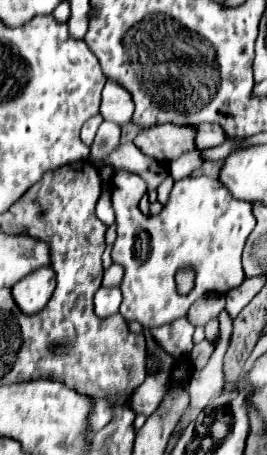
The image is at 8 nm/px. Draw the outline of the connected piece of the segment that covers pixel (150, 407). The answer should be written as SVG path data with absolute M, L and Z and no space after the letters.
M147 339L146 342L149 353L152 353L155 358L158 358L161 364L160 373L146 377L146 381L134 391L134 395L132 395L132 399L130 399L130 407L132 407L136 413L141 413L148 417L150 413L156 411L158 403L162 401L162 397L166 395L168 390L170 357L168 357L168 353L164 353L152 339Z

